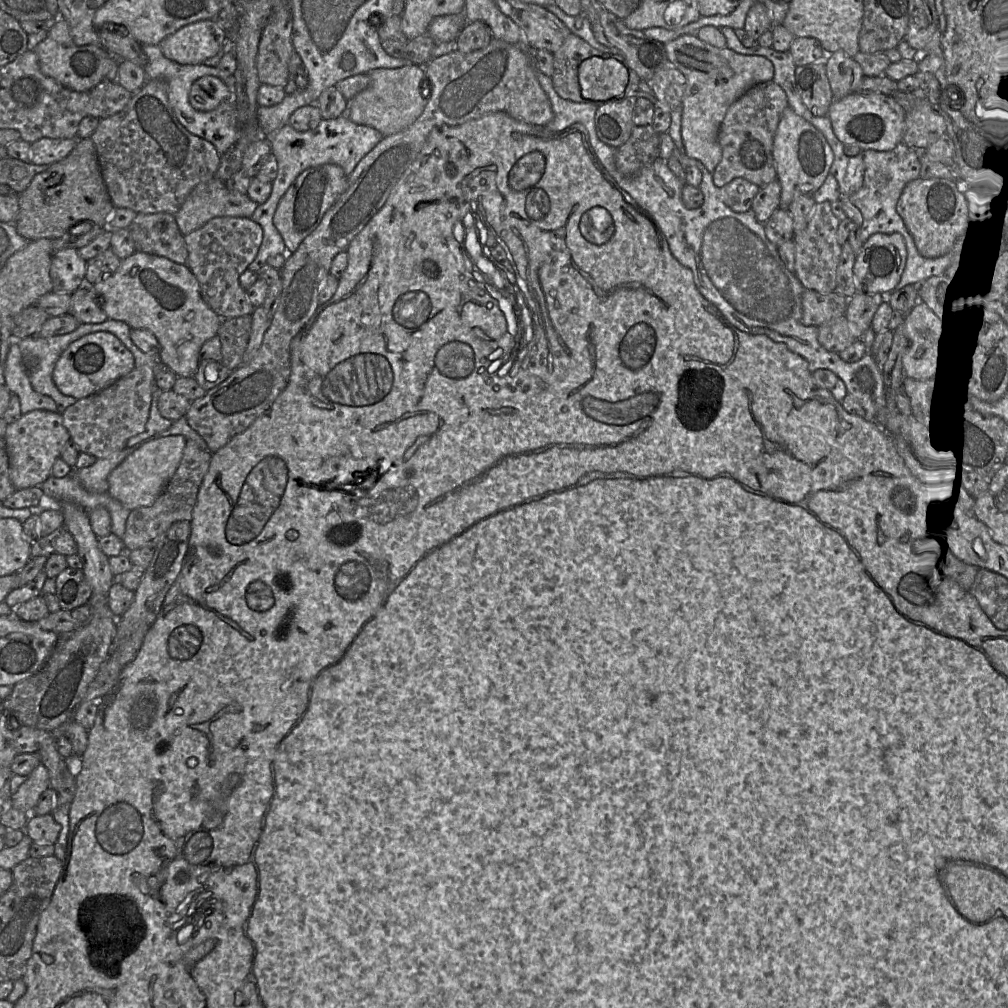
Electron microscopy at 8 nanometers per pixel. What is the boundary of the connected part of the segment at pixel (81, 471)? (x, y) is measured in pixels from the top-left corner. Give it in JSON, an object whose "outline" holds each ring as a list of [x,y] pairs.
{"outline":[[[125,447],[112,455],[99,458],[94,464],[83,468],[74,468],[81,485],[88,491],[104,493],[108,489],[108,476],[129,454],[138,447]]]}

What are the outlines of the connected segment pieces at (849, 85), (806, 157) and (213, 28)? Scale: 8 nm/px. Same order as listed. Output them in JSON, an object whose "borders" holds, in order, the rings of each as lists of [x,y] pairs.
{"borders":[[[[842,50],[828,53],[825,67],[834,100],[854,93],[864,78],[860,64]]],[[[787,107],[779,121],[773,143],[773,160],[781,186],[779,208],[787,209],[800,195],[812,197],[830,174],[833,158],[833,151],[823,134]]],[[[213,19],[185,25],[158,46],[167,59],[182,65],[203,64],[221,50],[228,50],[226,31]]]]}

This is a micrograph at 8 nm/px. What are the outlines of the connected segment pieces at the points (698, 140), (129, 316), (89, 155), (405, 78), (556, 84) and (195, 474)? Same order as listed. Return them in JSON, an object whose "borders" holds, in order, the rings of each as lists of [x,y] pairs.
{"borders":[[[[682,35],[663,44],[669,63],[685,78],[681,101],[684,153],[700,161],[712,174],[722,157],[718,133],[728,108],[754,85],[773,80],[774,66],[763,56],[743,55],[727,47],[717,48],[696,35]]],[[[134,252],[123,259],[118,268],[94,284],[97,302],[109,319],[123,321],[132,329],[147,330],[157,338],[160,361],[177,376],[194,377],[200,362],[202,345],[218,333],[222,318],[204,301],[196,276],[185,264],[165,257]]],[[[78,138],[75,148],[66,158],[51,164],[47,170],[37,174],[26,190],[19,195],[20,210],[14,225],[17,232],[27,241],[42,238],[57,239],[79,220],[88,220],[99,226],[107,227],[109,218],[115,209],[101,175],[95,144],[90,138]]],[[[423,66],[377,68],[369,73],[369,79],[368,87],[348,100],[346,116],[354,123],[373,127],[383,136],[389,136],[413,124],[424,111],[430,86]]],[[[571,33],[561,47],[553,53],[554,70],[551,80],[556,93],[561,98],[578,103],[591,102],[582,97],[578,80],[580,63],[591,57],[615,59],[627,66],[623,56],[601,52]]],[[[186,440],[180,464],[162,493],[152,504],[140,506],[130,511],[126,521],[125,533],[122,537],[126,552],[141,547],[154,549],[171,525],[178,521],[191,520],[197,495],[209,469],[212,454],[209,450],[201,449],[192,440]]]]}

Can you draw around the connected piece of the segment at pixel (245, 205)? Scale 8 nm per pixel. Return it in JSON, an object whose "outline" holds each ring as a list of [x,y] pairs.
{"outline":[[[213,177],[198,184],[174,216],[181,233],[187,235],[216,217],[250,218],[257,206],[247,194],[231,191]]]}

